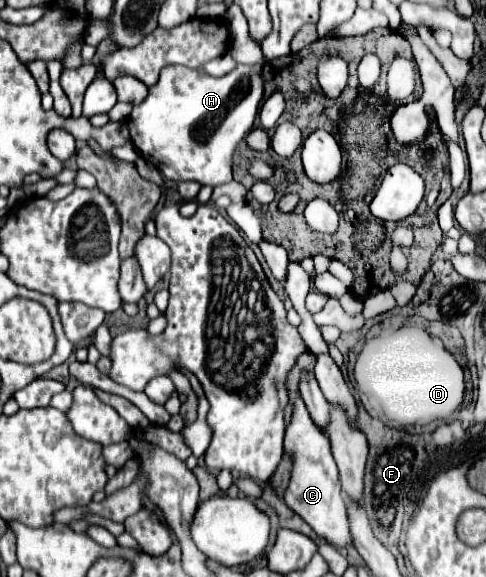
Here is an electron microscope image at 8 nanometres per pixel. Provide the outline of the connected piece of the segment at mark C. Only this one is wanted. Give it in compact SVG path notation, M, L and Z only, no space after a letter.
M303 400L295 402L293 420L289 428L285 430L285 452L293 458L293 472L291 482L285 490L285 504L299 514L315 532L319 538L325 538L335 548L351 546L353 538L349 532L349 518L347 518L347 506L343 498L343 490L339 484L337 464L331 456L331 444L329 438L315 428Z

